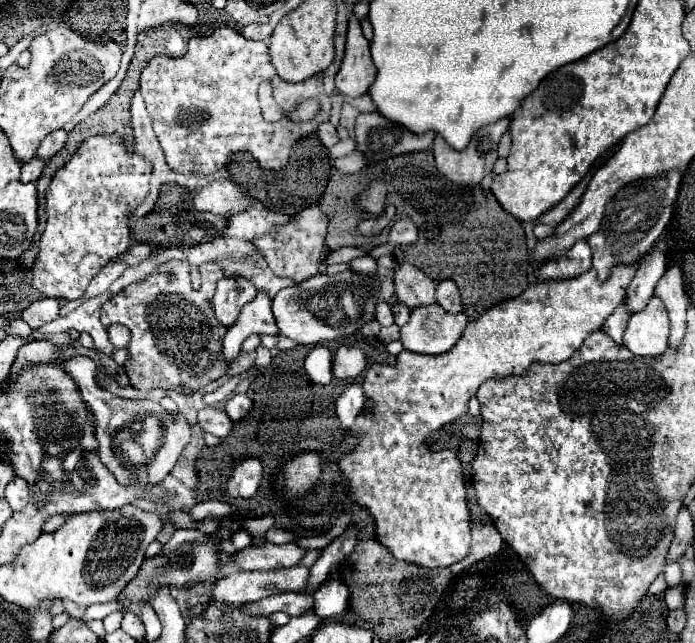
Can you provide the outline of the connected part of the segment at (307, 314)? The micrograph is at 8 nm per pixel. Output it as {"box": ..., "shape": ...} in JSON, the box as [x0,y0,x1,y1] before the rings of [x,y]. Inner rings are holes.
{"box":[273,269,397,345],"shape":[[[347,269],[337,275],[315,275],[295,287],[281,289],[273,299],[273,315],[283,337],[295,339],[301,345],[317,345],[343,335],[353,335],[365,323],[375,319],[377,303],[397,305],[395,283],[389,275],[363,275]]]}

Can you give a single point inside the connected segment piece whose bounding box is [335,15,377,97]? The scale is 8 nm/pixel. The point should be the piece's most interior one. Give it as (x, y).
(357, 72)

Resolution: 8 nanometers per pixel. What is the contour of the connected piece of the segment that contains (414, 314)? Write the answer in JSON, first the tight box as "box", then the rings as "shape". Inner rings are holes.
{"box":[401,303,469,355],"shape":[[[437,303],[417,307],[411,311],[409,323],[401,327],[401,343],[413,353],[441,355],[459,341],[467,323],[469,317],[465,313],[449,315]]]}

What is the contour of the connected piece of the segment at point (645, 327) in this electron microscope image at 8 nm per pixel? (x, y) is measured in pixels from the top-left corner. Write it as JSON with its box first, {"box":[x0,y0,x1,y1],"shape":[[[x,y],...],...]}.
{"box":[625,297,669,357],"shape":[[[651,297],[645,311],[633,315],[625,329],[625,347],[643,357],[659,357],[667,351],[669,319],[659,297]]]}

